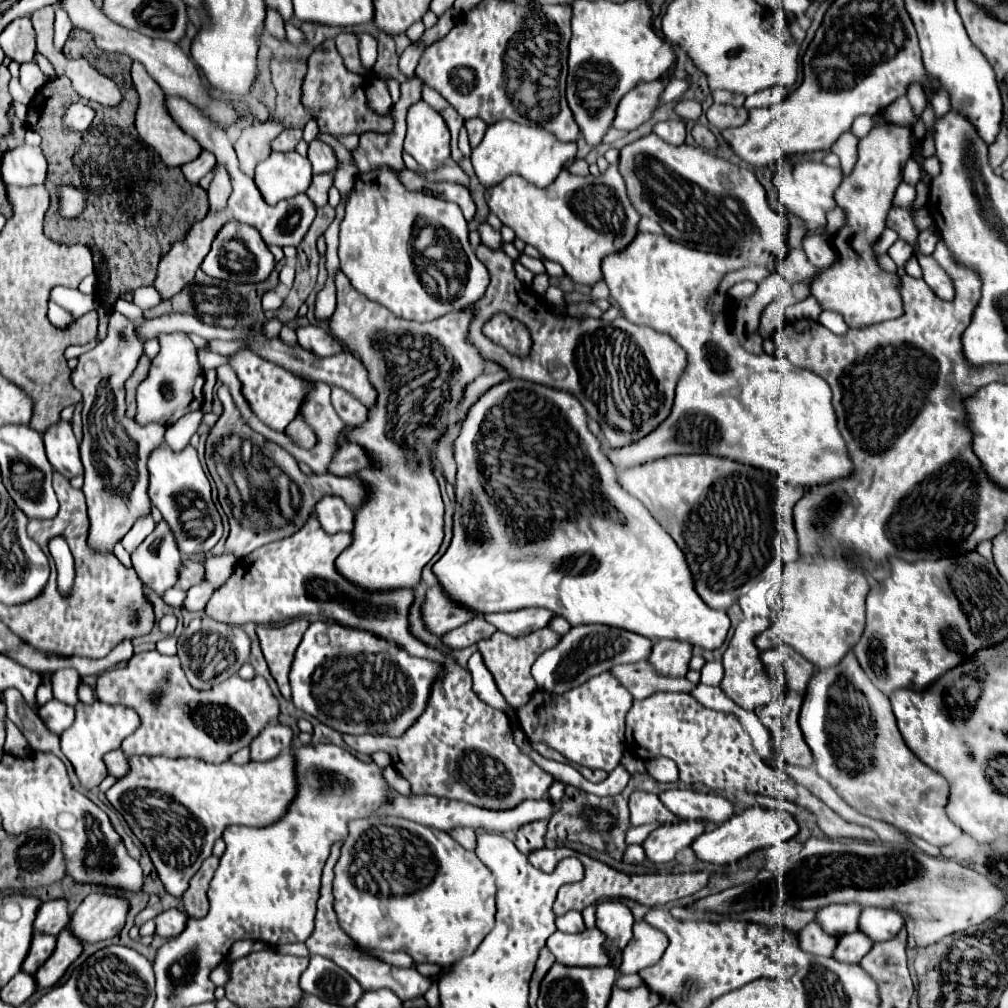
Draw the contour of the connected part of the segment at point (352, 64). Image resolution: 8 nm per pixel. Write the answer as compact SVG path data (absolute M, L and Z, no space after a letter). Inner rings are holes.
M341 33L335 39L337 49L345 61L345 67L351 73L359 73L359 75L369 75L369 69L365 69L359 61L359 49L357 49L357 37L353 33Z

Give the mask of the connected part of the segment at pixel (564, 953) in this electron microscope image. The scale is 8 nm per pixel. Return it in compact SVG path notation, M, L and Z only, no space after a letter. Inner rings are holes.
M587 929L577 935L555 931L547 939L547 947L563 965L577 967L603 967L611 963L611 957L605 949L605 939L599 929Z

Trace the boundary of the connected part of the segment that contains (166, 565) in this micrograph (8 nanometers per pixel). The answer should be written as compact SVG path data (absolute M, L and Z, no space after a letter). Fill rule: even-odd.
M159 521L153 533L147 535L147 539L143 539L143 543L133 551L131 563L143 585L161 595L177 583L181 557L175 537L165 521Z

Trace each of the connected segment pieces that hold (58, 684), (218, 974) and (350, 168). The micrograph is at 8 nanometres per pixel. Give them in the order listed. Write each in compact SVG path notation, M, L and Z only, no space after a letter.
M59 669L51 673L51 685L53 685L53 699L63 701L65 705L77 703L77 685L79 685L79 673L75 669Z
M227 962L220 963L211 972L210 979L211 981L213 981L213 983L215 983L216 986L225 986L225 984L229 980L228 963Z
M317 133L315 139L321 141L321 143L325 143L325 145L329 145L329 147L333 149L335 157L337 157L339 169L337 169L337 173L335 173L335 177L333 177L333 185L335 185L335 187L339 189L339 193L341 193L341 203L337 205L337 219L343 219L345 201L347 201L349 191L353 189L353 181L355 181L359 169L357 169L357 165L351 161L351 159L353 159L353 157L351 157L351 151L345 149L335 137L325 135L325 133Z

